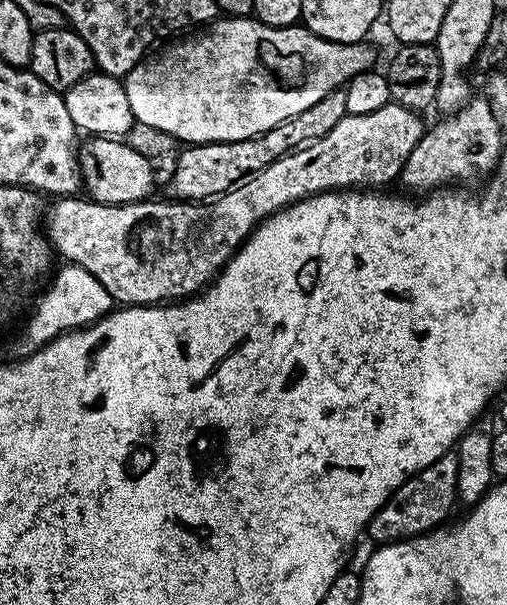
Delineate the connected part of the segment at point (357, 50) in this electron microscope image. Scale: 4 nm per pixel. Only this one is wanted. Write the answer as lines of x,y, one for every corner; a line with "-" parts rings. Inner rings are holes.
220,17
207,24
199,34
192,33
184,38
179,40
179,42
181,41
180,44
176,44
176,41
169,42
167,44
169,47
165,51
157,50
147,62
142,61
138,65
134,65
134,69
130,69
130,73
123,76
122,79
126,89
126,101
130,101
133,120
142,125
154,125
154,129
162,129
162,133
170,133
170,137
174,137
184,145
233,143
243,139
252,139
256,135
266,133
270,129
277,127
282,121
286,121
290,117
298,117
298,113
310,109
310,105
315,105
318,101
322,101
322,97
326,97
332,91
341,90
348,80
355,77
358,73
369,70
375,64
372,62
376,59
375,53
367,47
369,45
367,42
335,43
329,39
318,37
313,31
308,30
303,25
271,27
265,23
258,22
255,17

